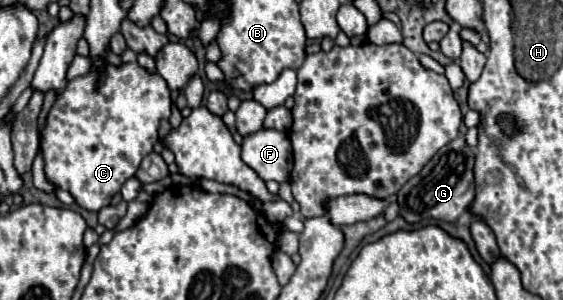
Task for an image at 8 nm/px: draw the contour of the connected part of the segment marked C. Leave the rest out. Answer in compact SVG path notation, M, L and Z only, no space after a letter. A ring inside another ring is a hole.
M136 61L104 65L102 71L98 67L90 67L86 75L68 81L46 115L46 123L40 133L40 151L44 157L44 173L48 181L68 191L82 209L100 211L102 207L110 205L110 199L120 191L124 181L136 175L140 161L154 151L154 145L160 139L160 121L170 119L170 107L172 99L166 81L158 73L150 73L140 67Z

